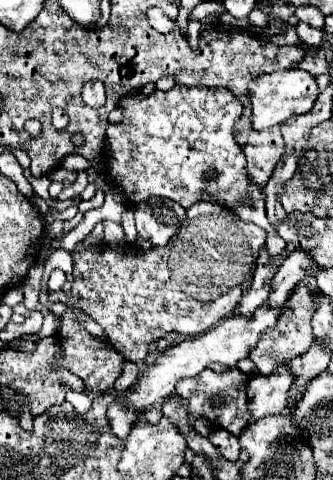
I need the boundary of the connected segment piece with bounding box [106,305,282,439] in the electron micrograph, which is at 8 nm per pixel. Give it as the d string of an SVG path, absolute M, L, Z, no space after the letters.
M262 305L250 317L228 317L228 319L222 319L210 331L206 331L206 333L202 333L198 337L184 339L182 343L172 345L166 351L162 351L160 357L138 377L138 383L134 385L134 389L126 391L126 393L120 393L116 397L116 401L110 403L110 407L106 411L106 417L110 419L110 429L114 431L114 435L118 439L126 439L134 419L146 407L150 407L152 403L170 397L172 391L174 391L176 381L186 379L186 377L196 377L208 363L214 363L214 361L222 363L222 365L228 365L228 367L234 367L240 359L248 357L248 349L258 343L260 333L264 329L268 329L268 327L276 327L280 313L282 313L282 307L270 309L268 305Z

